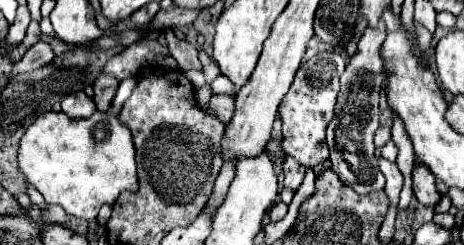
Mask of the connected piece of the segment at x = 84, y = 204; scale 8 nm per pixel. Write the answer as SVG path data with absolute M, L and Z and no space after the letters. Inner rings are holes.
M95 110L89 118L69 118L63 112L41 114L23 134L19 142L19 166L25 178L41 192L47 204L59 204L67 214L83 220L95 220L101 206L113 206L123 190L135 192L137 166L135 166L135 146L129 128L119 120L117 114Z

